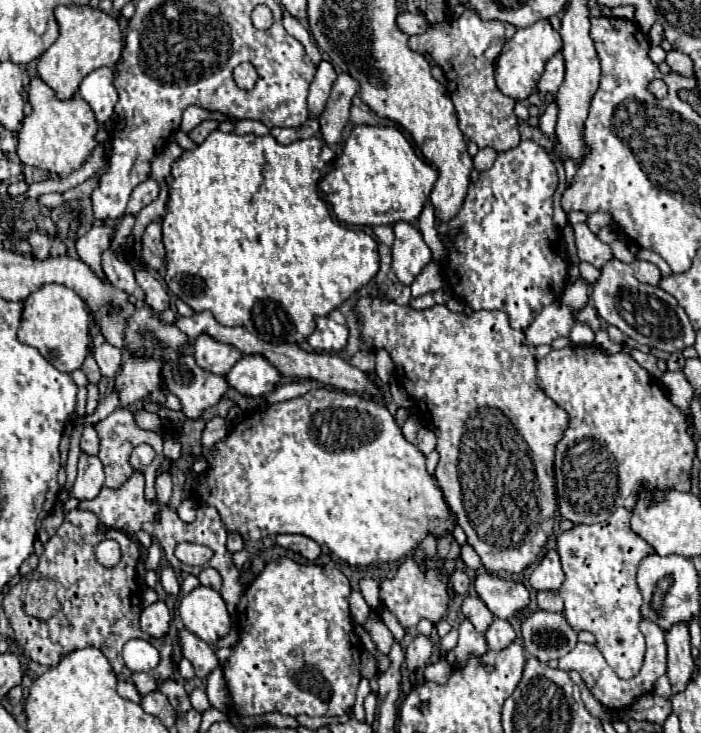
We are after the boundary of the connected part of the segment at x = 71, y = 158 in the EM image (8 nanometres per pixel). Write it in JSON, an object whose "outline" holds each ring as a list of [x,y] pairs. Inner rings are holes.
{"outline":[[[34,76],[30,80],[28,112],[18,132],[18,156],[26,166],[44,168],[58,176],[78,170],[96,146],[96,130],[98,122],[92,120],[92,112],[88,112],[88,102],[84,98],[76,94],[70,100],[58,100],[56,92],[42,82],[42,78]]]}

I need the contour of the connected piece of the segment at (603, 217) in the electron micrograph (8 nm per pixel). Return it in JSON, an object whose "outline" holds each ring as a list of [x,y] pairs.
{"outline":[[[596,212],[589,215],[587,225],[592,232],[597,234],[601,228],[609,225],[610,222],[611,218],[609,214],[605,212]]]}

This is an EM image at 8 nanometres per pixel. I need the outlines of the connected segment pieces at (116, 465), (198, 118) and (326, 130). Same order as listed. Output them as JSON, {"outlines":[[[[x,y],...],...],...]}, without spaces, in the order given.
{"outlines":[[[[116,408],[110,416],[106,416],[100,424],[96,424],[96,430],[98,430],[98,436],[100,436],[100,452],[98,452],[98,458],[102,460],[104,464],[104,472],[106,472],[106,486],[108,488],[120,488],[128,476],[132,474],[132,466],[130,466],[130,452],[134,450],[134,446],[146,442],[154,449],[156,457],[154,462],[144,470],[144,476],[146,476],[146,498],[154,498],[156,496],[156,490],[154,490],[154,478],[158,474],[158,470],[165,463],[165,456],[163,454],[164,440],[156,434],[156,432],[146,432],[142,428],[136,426],[134,418],[132,418],[132,412],[126,410],[126,408]]],[[[188,106],[182,114],[182,124],[180,124],[180,130],[182,132],[190,132],[194,126],[198,126],[200,122],[204,120],[218,120],[218,122],[224,122],[224,120],[232,120],[234,124],[238,122],[236,118],[232,116],[226,116],[222,112],[210,112],[210,110],[204,110],[200,106]]],[[[340,74],[336,84],[332,86],[332,96],[328,100],[328,108],[324,110],[324,116],[320,116],[320,128],[324,140],[332,144],[342,144],[342,130],[350,116],[350,104],[354,94],[358,92],[358,80],[354,80],[350,74]]]]}

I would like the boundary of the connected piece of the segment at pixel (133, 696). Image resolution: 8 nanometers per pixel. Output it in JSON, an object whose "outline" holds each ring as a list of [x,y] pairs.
{"outline":[[[118,682],[118,694],[126,700],[132,700],[132,702],[140,702],[142,696],[138,694],[136,686],[132,682]]]}

